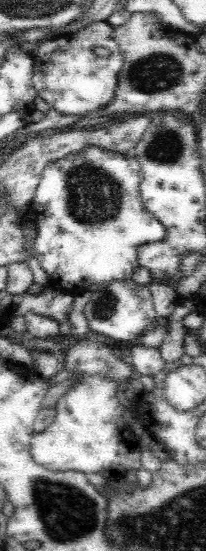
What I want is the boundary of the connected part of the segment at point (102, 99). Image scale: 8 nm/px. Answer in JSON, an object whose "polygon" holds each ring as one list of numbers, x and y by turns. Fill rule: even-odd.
{"polygon":[[106,21,94,22,84,28,44,42,34,54,32,82,38,97,56,112,64,116,96,116,106,109,116,97,118,74,123,67,124,57,118,43,114,41,113,27],[92,46,102,46,110,54,96,56]]}

